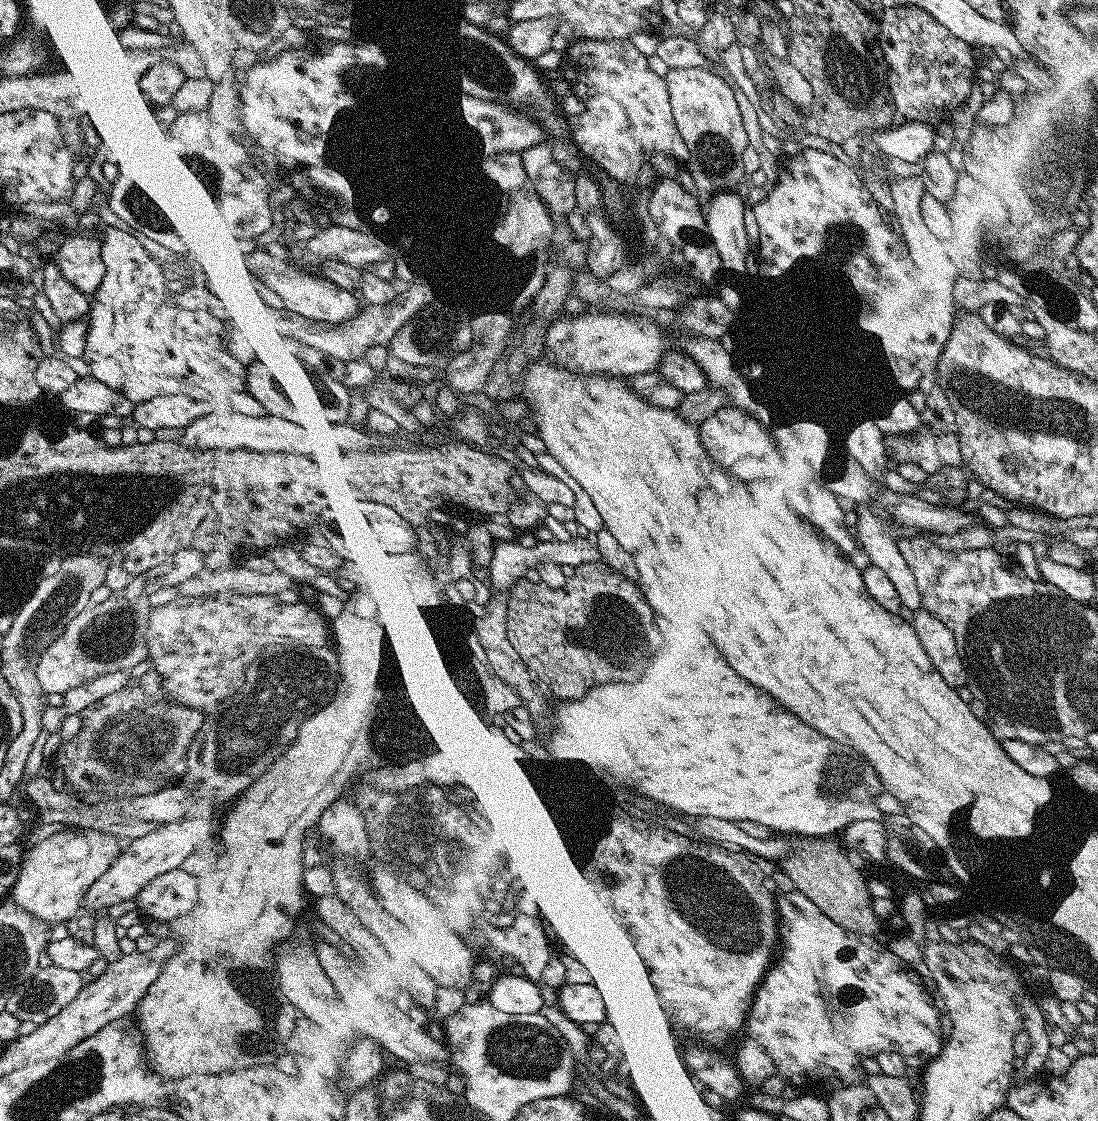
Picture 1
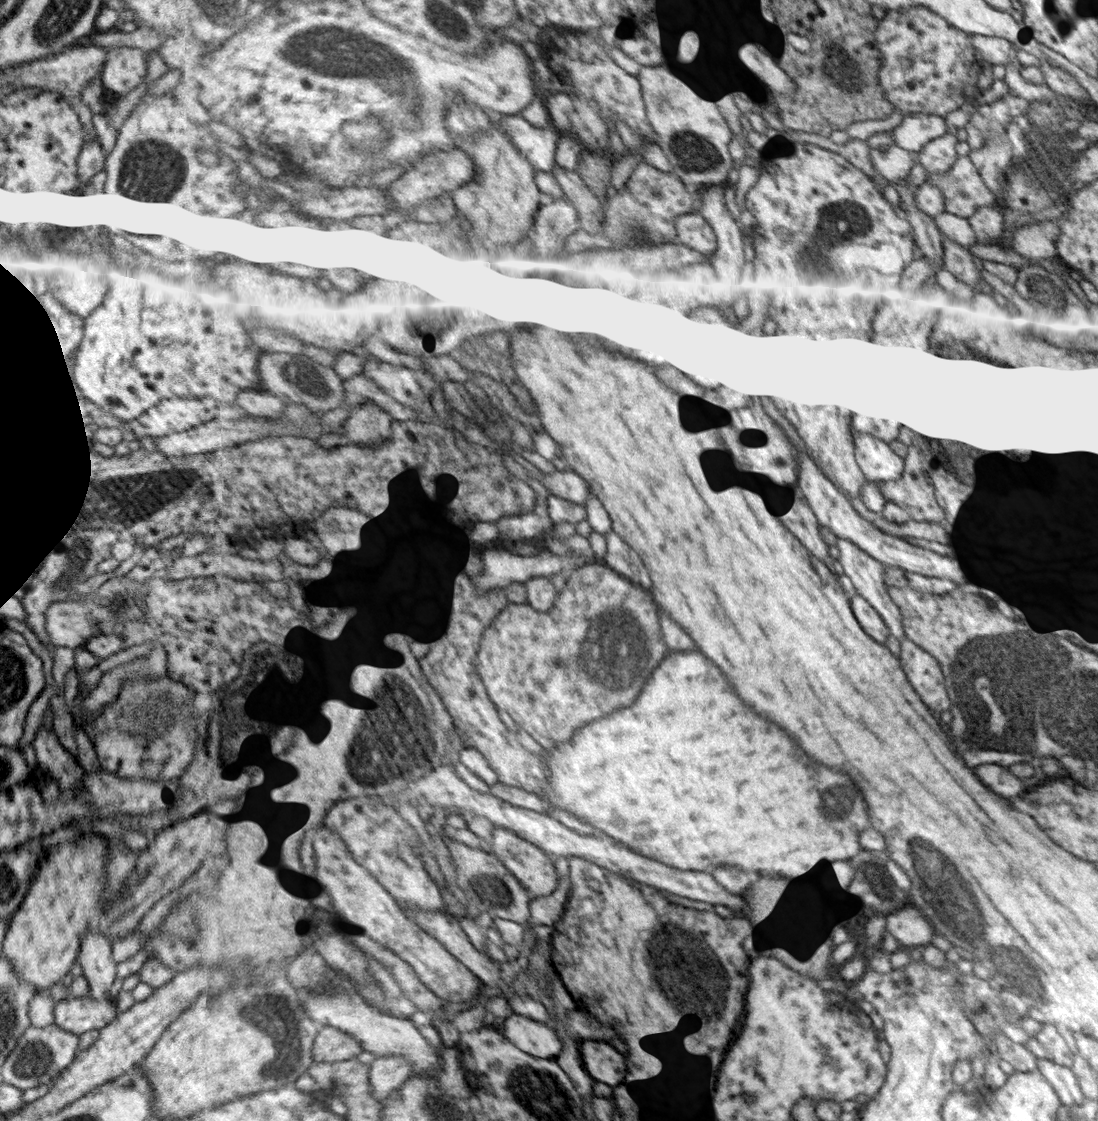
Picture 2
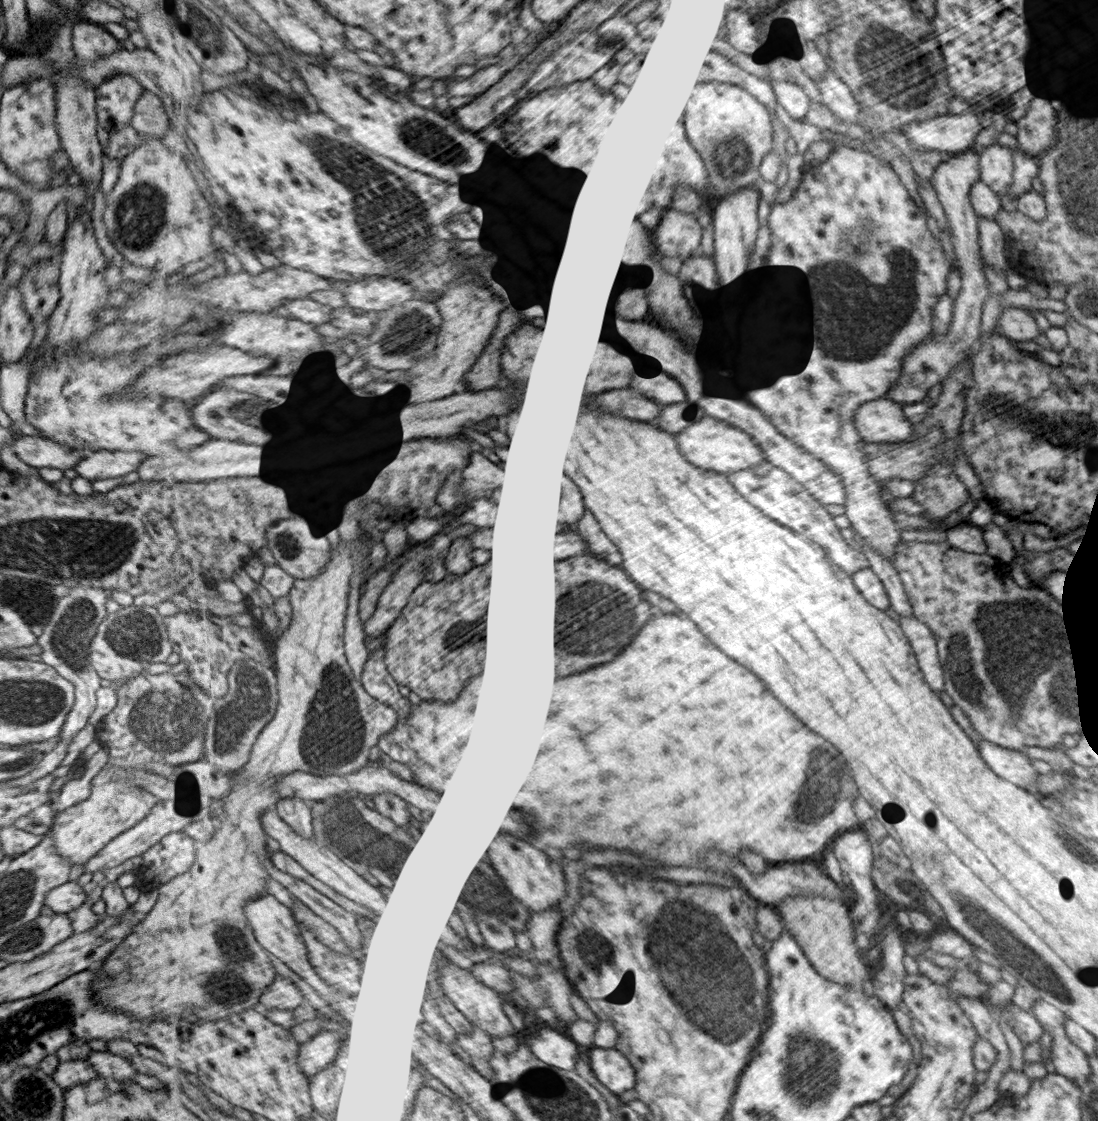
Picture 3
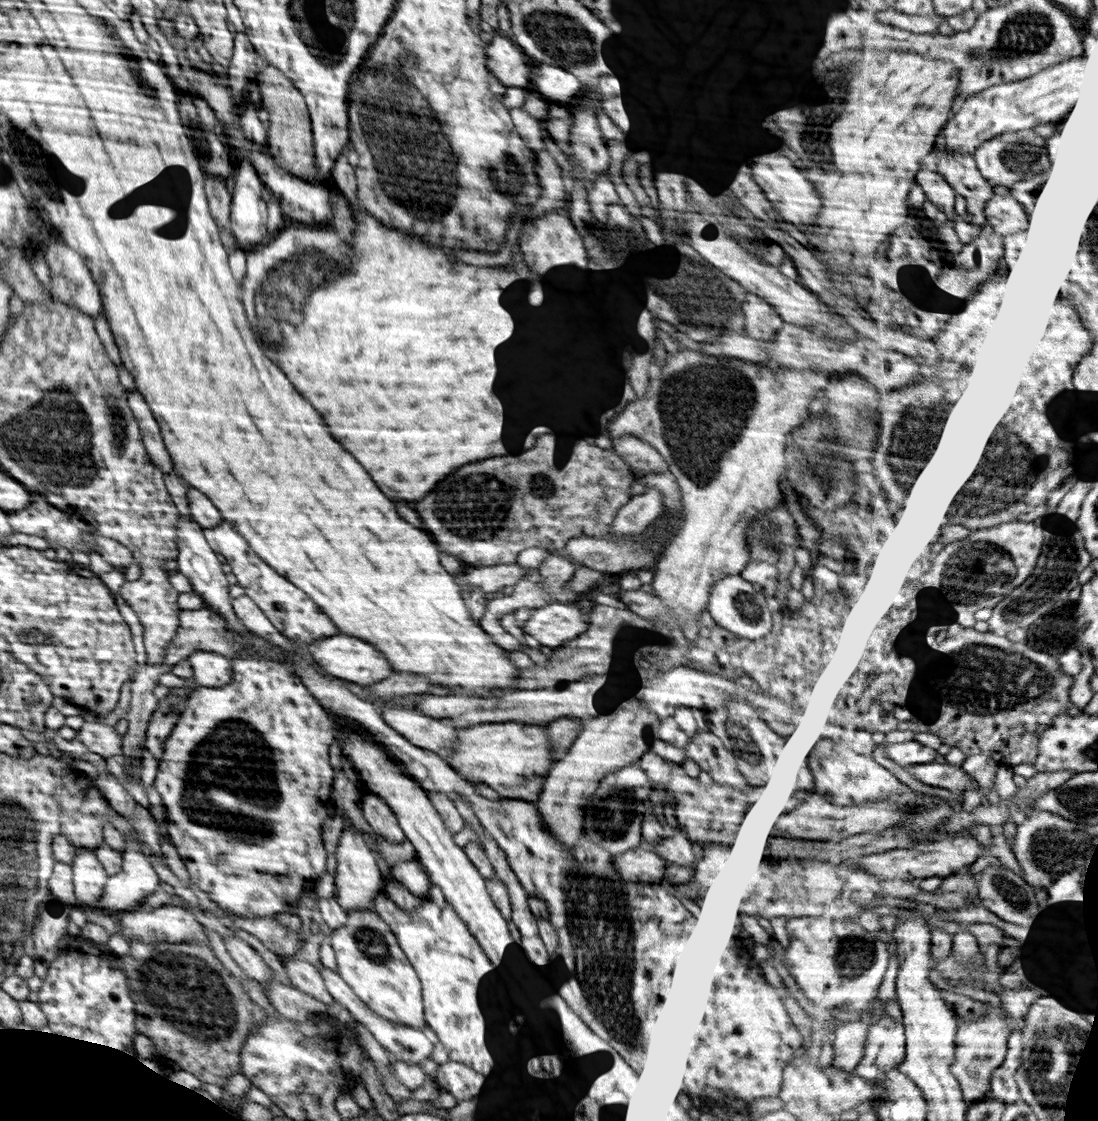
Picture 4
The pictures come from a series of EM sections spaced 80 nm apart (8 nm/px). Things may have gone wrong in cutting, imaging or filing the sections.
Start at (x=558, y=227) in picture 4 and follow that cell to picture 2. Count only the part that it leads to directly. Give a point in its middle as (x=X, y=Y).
(x=538, y=872)

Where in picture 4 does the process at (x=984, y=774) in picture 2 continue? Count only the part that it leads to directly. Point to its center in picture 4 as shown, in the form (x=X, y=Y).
(x=67, y=275)

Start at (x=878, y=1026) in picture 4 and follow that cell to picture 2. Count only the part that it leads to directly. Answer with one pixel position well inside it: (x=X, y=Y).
(x=126, y=67)

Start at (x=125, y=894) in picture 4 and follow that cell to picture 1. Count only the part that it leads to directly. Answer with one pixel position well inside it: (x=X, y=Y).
(x=910, y=350)

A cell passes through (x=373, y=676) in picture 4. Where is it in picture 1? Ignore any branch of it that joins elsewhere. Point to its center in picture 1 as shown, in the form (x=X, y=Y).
(x=746, y=448)

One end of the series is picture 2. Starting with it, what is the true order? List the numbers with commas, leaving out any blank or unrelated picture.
2, 1, 3, 4

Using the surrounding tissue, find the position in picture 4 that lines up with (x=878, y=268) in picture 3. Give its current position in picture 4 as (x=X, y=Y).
(x=216, y=805)

